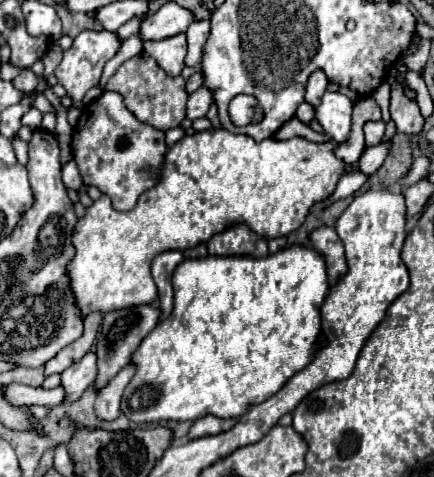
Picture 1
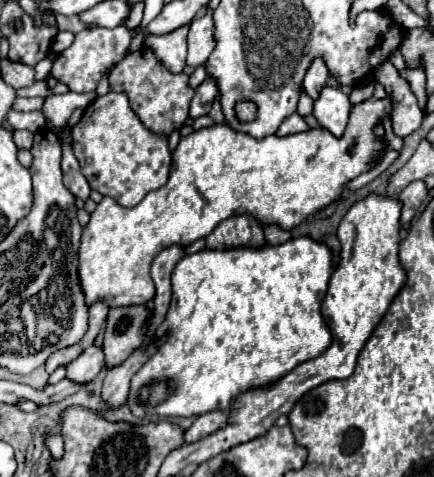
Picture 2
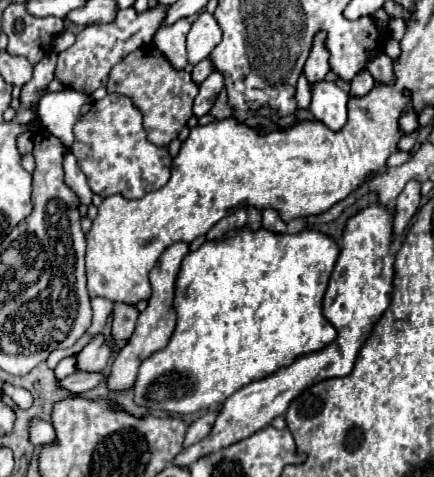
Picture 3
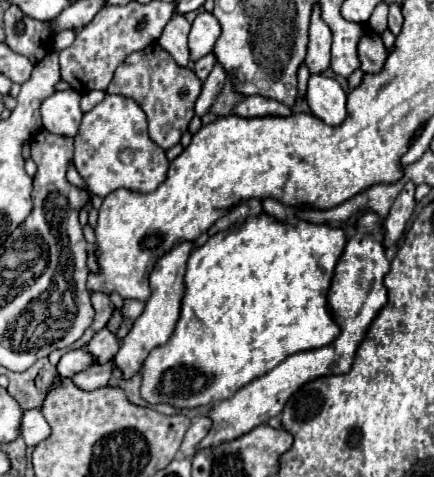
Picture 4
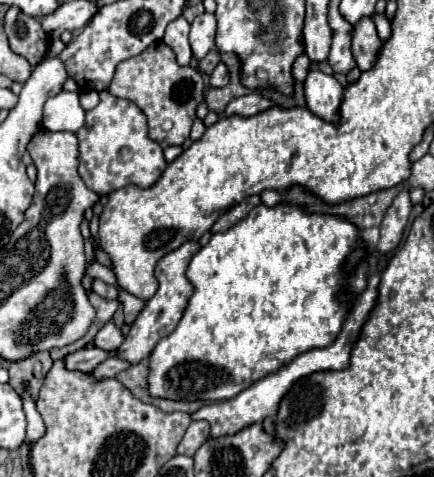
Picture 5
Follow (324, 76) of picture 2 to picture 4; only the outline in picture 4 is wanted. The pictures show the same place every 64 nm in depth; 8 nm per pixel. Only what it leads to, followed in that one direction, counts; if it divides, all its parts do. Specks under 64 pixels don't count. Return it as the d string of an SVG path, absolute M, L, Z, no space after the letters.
M314 10L310 24L308 56L304 60L310 74L322 74L330 66L330 44L332 44L330 28L320 20L320 12Z

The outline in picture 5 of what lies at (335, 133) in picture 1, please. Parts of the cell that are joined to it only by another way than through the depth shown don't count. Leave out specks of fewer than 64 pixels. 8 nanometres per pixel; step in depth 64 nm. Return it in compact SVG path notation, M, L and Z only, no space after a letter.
M310 70L304 82L304 92L306 104L316 116L320 116L326 122L340 120L340 104L344 88L334 76L322 74L320 70Z

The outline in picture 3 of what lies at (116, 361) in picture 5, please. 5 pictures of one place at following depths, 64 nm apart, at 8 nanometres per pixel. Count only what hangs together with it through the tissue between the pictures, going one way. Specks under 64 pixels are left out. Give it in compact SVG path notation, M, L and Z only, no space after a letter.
M74 372L58 382L60 388L66 388L70 394L80 394L86 390L92 390L102 380L102 374L86 374L86 372Z

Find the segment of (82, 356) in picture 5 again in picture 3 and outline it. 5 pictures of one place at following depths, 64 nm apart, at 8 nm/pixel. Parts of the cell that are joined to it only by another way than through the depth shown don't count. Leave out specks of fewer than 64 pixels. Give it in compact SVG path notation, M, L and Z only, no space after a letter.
M70 356L70 358L64 358L58 366L56 366L56 370L54 370L54 376L56 376L56 380L62 380L62 378L66 378L66 376L70 376L72 372L76 372L76 358L74 356Z

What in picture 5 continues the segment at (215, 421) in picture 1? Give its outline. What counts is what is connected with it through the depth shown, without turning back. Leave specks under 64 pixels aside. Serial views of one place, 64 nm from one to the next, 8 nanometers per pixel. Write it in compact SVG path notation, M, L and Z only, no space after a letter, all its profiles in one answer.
M206 420L192 422L178 446L178 454L194 456L194 452L208 440L208 432L210 432L210 424Z

